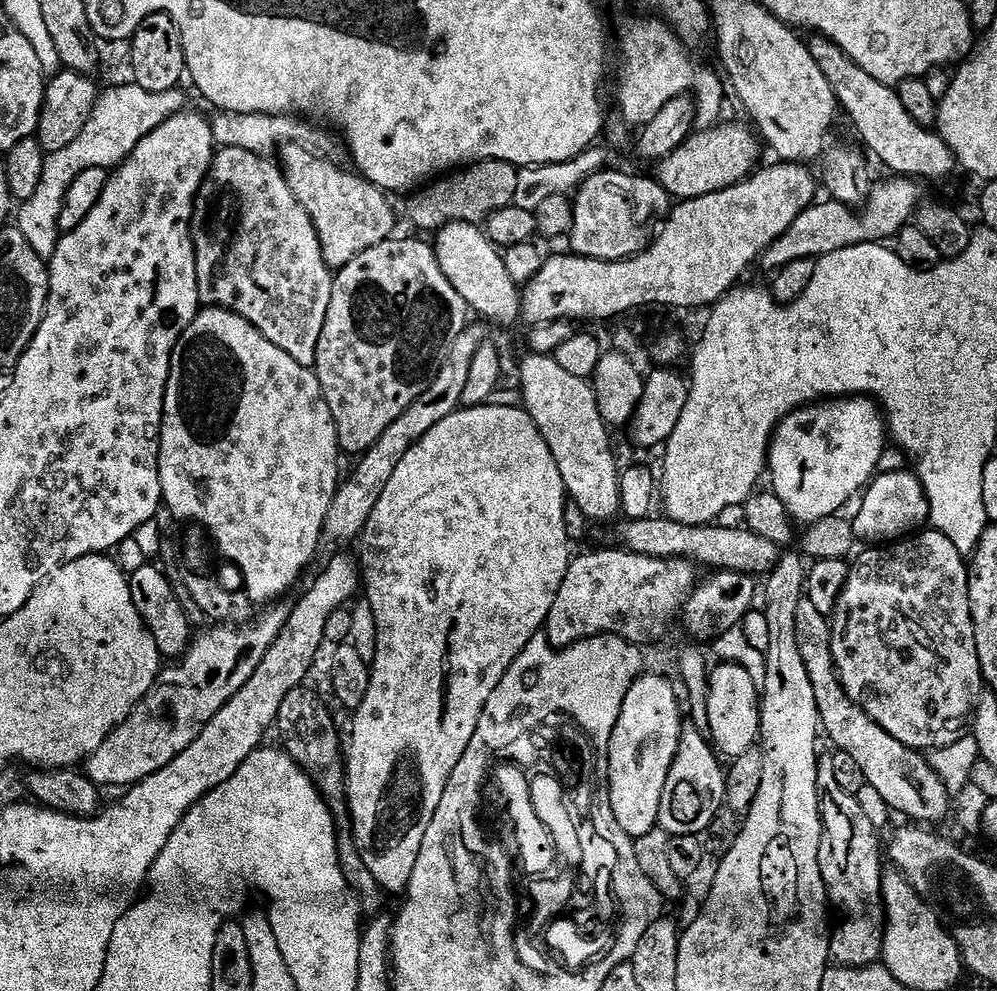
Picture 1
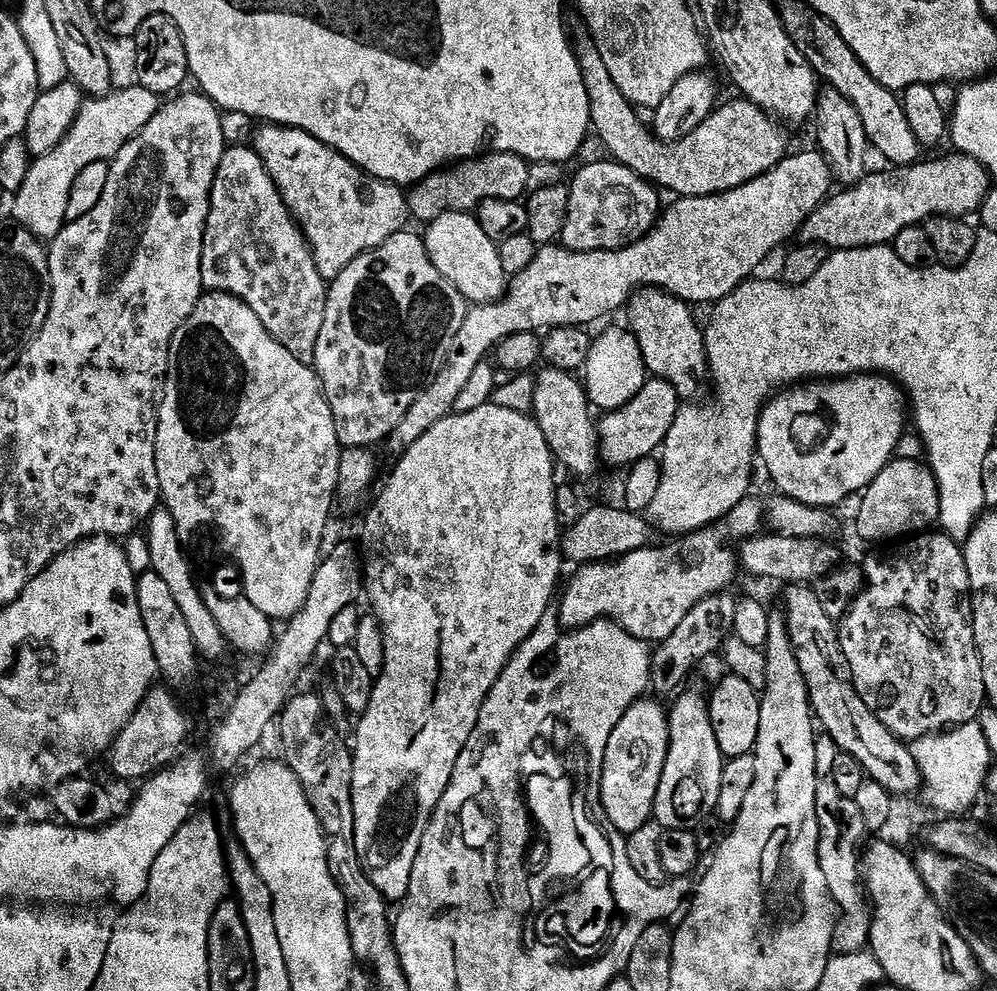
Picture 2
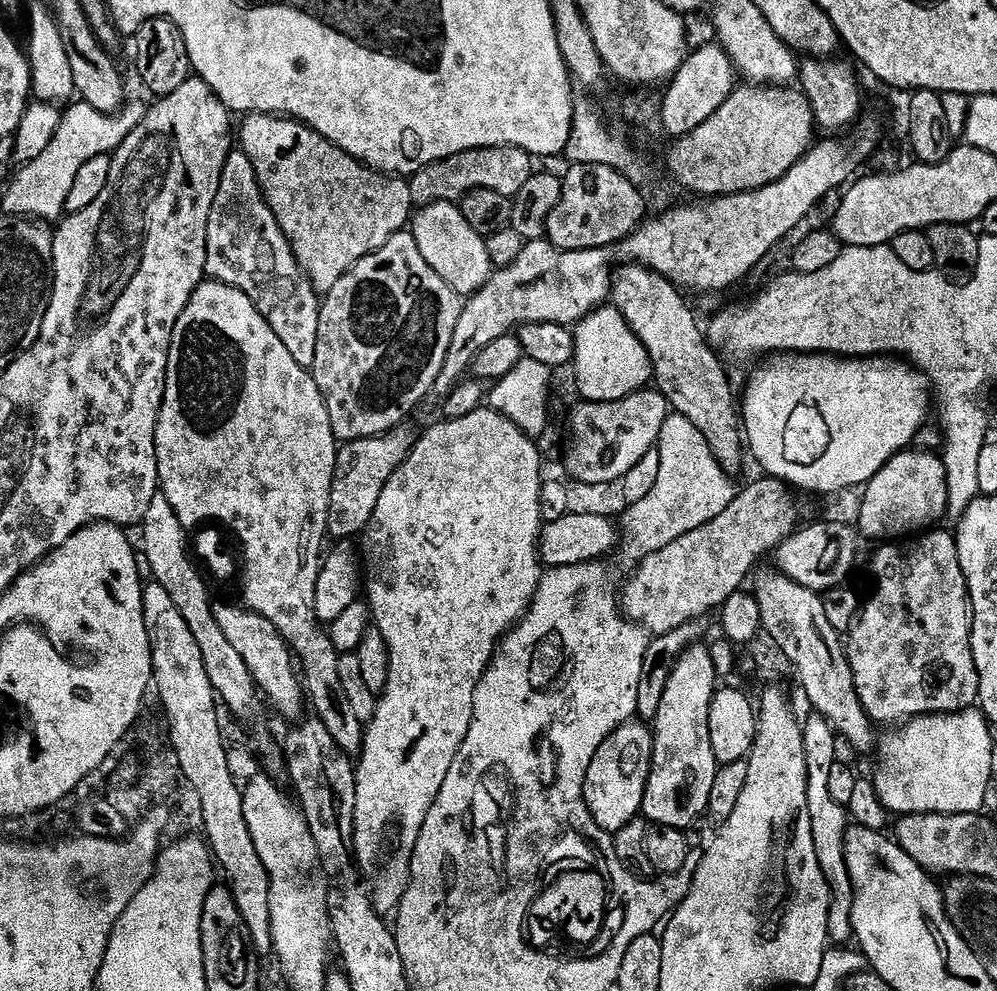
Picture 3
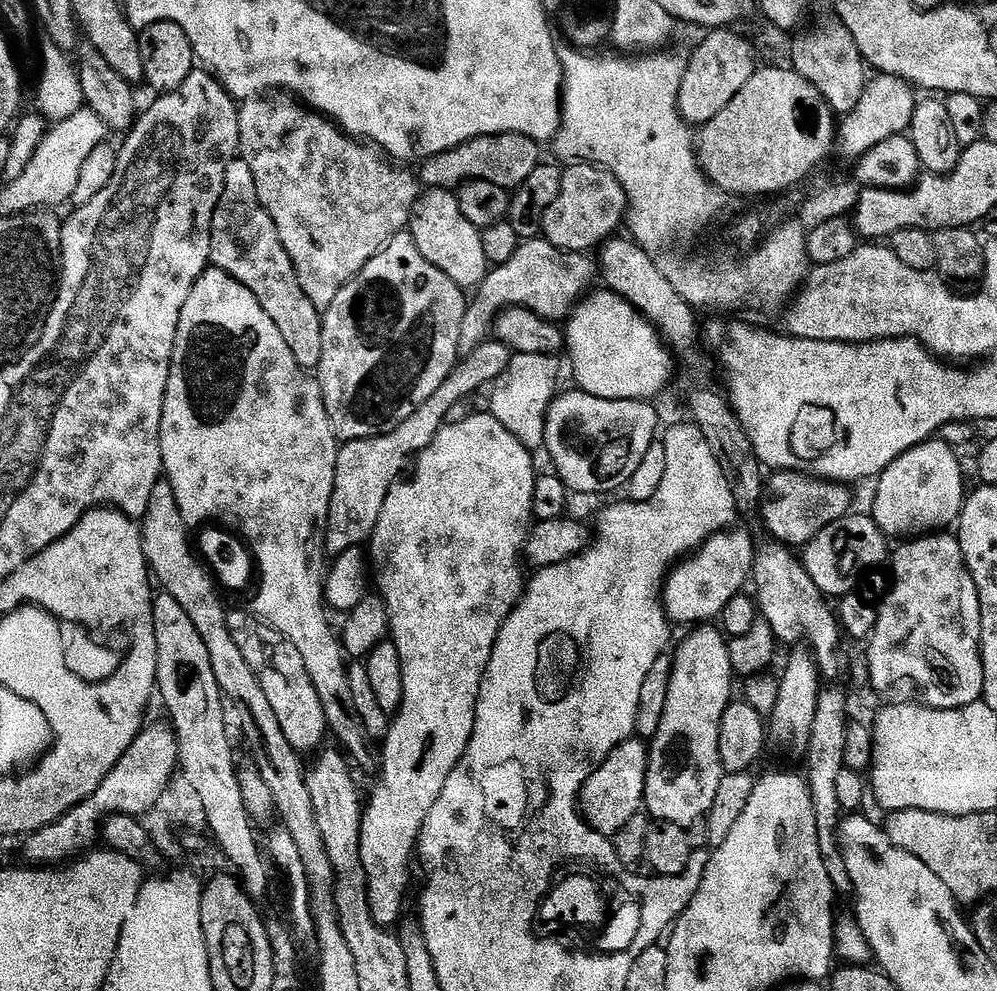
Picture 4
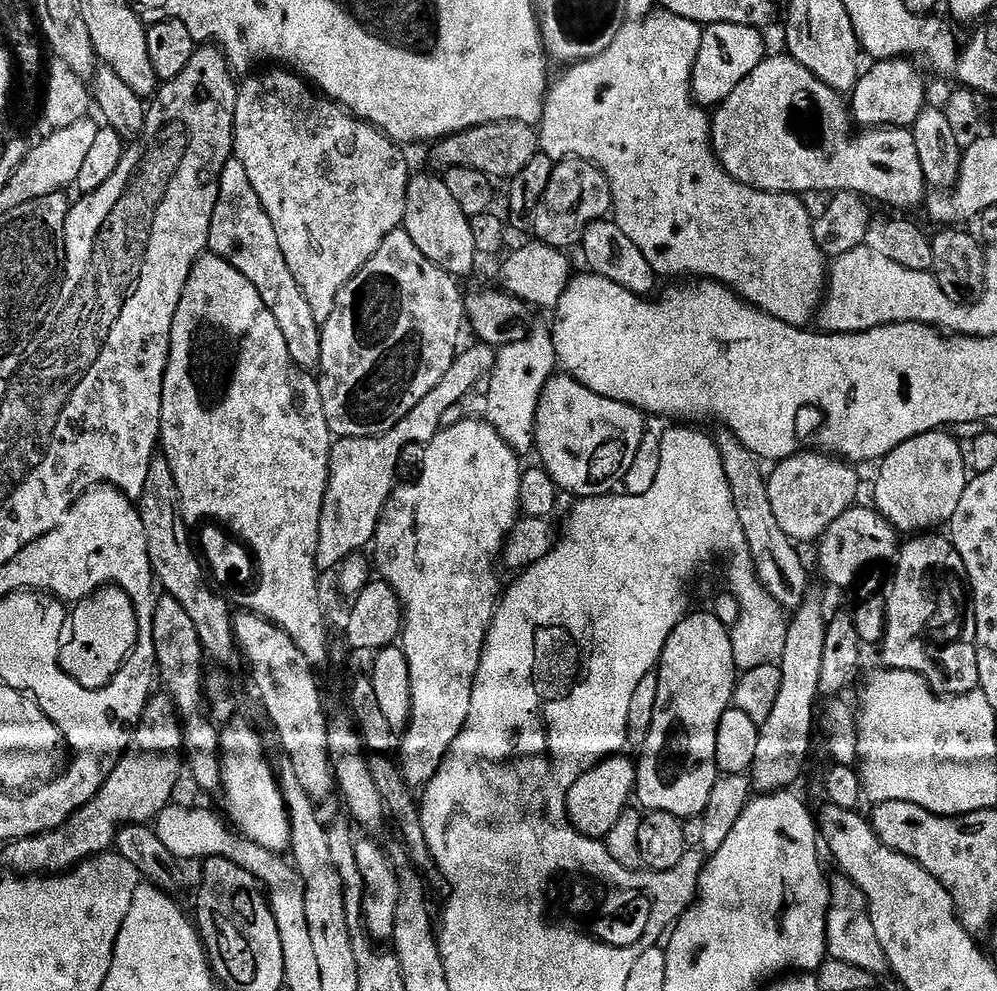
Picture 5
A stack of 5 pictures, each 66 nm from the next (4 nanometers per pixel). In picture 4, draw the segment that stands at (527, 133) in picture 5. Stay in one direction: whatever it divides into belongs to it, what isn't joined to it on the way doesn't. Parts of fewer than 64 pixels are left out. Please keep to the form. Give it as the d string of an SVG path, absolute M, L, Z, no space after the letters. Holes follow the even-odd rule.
M516 132L497 136L479 136L423 161L419 165L418 180L425 189L456 190L468 180L481 180L494 182L494 186L515 190L533 173L534 168L542 163L540 148L541 145L537 141L519 136Z

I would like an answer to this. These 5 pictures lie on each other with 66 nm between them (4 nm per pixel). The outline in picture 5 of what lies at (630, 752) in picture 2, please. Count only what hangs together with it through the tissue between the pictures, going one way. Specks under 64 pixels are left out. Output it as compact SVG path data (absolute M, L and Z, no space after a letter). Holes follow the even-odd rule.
M627 755L609 756L608 759L595 764L574 786L568 795L566 811L568 823L573 824L587 839L603 841L614 830L618 818L629 811L628 799L633 799L636 791L637 765L627 760Z

